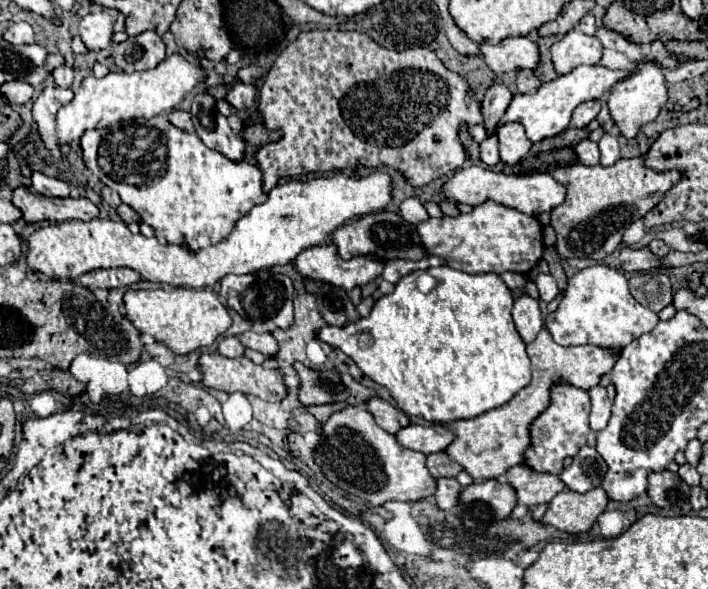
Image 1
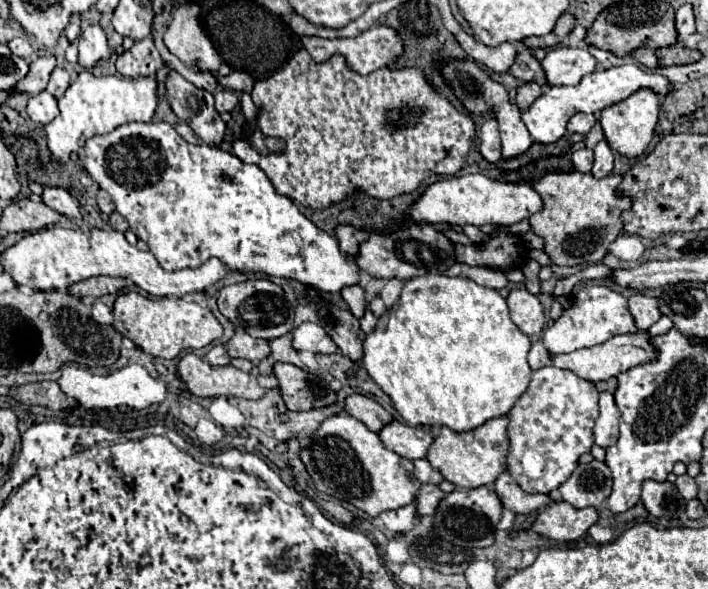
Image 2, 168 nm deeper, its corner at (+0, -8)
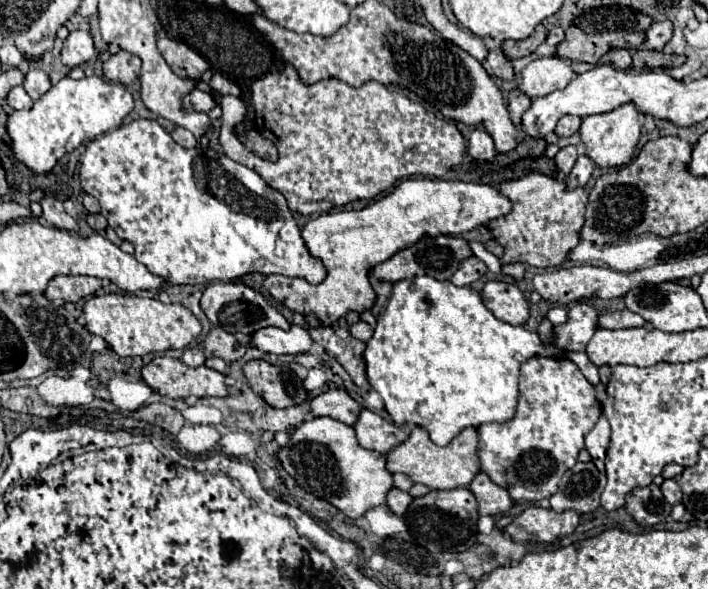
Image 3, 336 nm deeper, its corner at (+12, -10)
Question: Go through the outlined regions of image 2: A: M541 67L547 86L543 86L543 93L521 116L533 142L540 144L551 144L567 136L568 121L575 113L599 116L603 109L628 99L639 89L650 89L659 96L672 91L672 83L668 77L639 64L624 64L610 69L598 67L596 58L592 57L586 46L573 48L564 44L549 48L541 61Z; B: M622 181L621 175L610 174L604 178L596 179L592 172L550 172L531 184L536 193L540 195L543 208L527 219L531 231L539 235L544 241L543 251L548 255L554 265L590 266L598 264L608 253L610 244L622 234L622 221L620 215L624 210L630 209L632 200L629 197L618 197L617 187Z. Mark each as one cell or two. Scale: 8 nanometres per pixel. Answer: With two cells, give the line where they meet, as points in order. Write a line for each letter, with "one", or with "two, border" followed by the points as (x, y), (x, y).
A: two, border (598, 68), (586, 74), (574, 85), (547, 86)
B: one

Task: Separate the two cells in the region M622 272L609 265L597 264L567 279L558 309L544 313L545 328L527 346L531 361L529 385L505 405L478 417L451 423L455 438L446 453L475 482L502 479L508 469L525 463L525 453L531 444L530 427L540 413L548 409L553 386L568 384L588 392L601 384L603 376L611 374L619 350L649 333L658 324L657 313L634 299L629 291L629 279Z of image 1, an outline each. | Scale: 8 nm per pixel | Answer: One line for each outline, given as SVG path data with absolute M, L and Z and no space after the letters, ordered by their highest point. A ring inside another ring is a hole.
M597 264L567 279L558 309L544 313L545 328L557 345L595 345L618 353L634 339L654 329L659 320L657 313L634 299L629 291L629 279L622 272L609 265Z
M542 328L534 341L528 344L527 354L531 361L531 380L528 386L518 391L505 405L486 411L478 417L454 421L450 425L455 438L446 453L475 482L502 479L508 469L525 463L525 453L531 444L530 427L540 413L548 409L553 386L568 384L588 392L592 387L601 384L603 376L611 374L618 357L617 352L595 345L557 345L546 328Z

